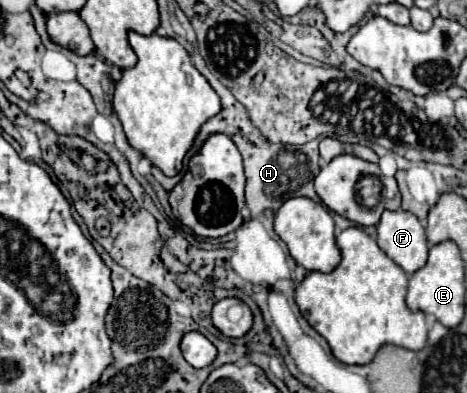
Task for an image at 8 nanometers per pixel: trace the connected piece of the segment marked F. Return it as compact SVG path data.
M385 211L377 225L377 243L407 275L427 263L429 243L419 219L407 211Z

